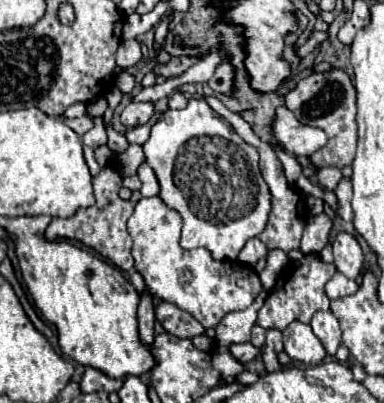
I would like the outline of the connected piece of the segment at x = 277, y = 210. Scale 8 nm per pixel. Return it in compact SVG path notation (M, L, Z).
M206 95L204 99L206 99L206 103L208 103L218 115L222 115L222 117L234 127L234 131L236 131L246 143L254 145L254 147L258 149L258 153L260 153L260 171L262 171L262 177L264 177L264 181L268 183L268 189L270 189L270 195L272 195L270 219L268 219L268 225L266 225L264 233L260 235L260 241L262 241L268 249L282 249L282 251L298 249L298 247L300 247L300 235L302 235L302 229L304 229L304 215L306 215L306 211L304 211L304 201L302 201L302 197L288 185L288 181L286 181L286 177L284 177L284 173L282 173L282 165L280 165L280 161L278 161L274 149L272 149L268 143L264 143L260 137L256 137L254 131L252 131L252 127L250 127L240 115L232 113L230 109L226 109L224 103L222 103L218 97Z

